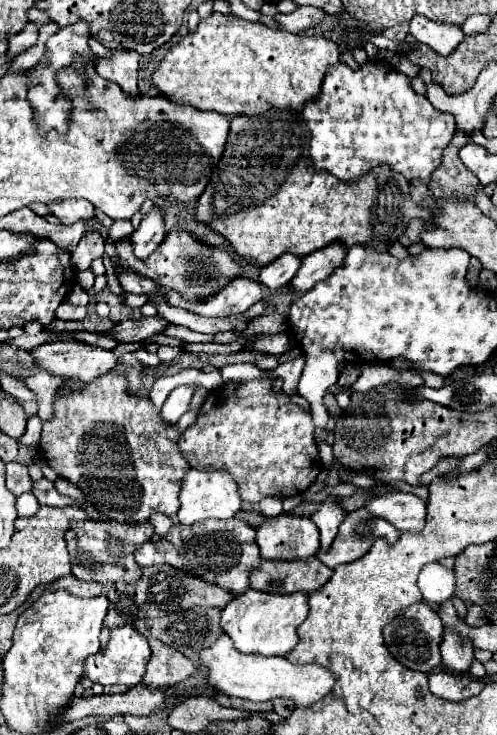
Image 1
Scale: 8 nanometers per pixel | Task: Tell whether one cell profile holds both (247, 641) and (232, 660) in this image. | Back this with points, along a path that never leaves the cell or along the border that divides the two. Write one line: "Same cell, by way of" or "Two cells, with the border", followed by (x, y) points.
Two cells, with the border (223, 632), (230, 637), (234, 647), (242, 653), (287, 656)

